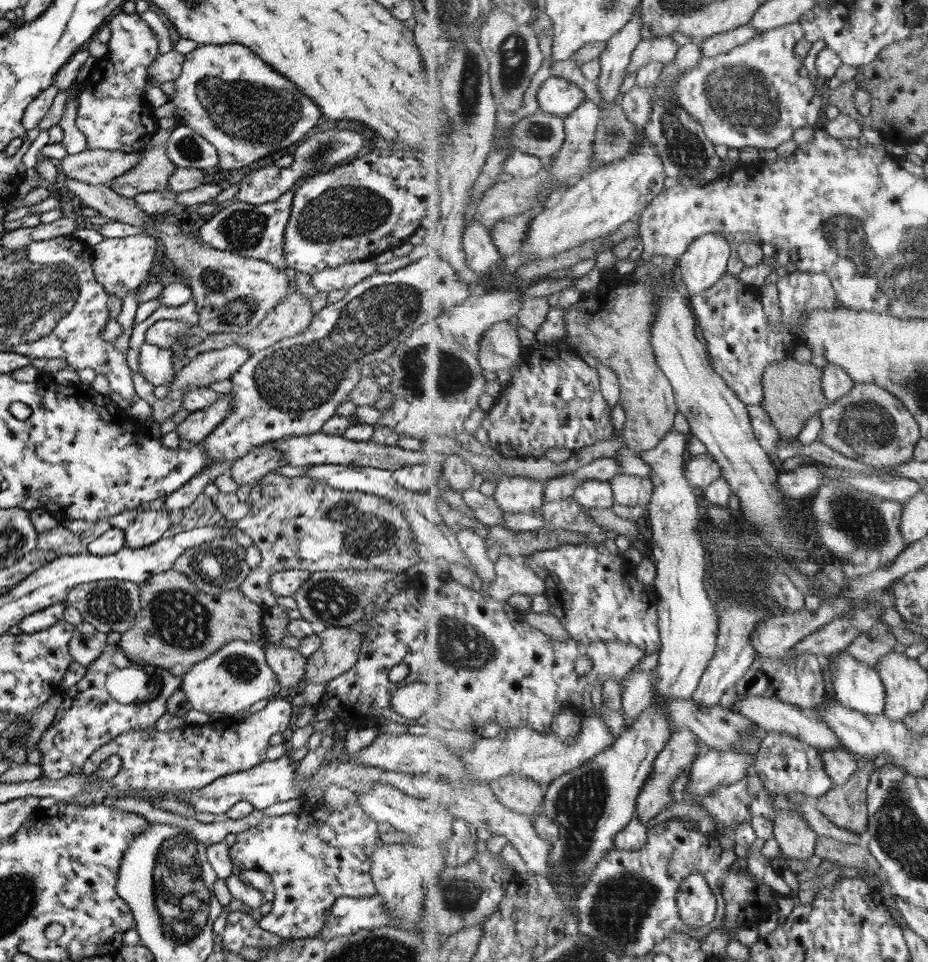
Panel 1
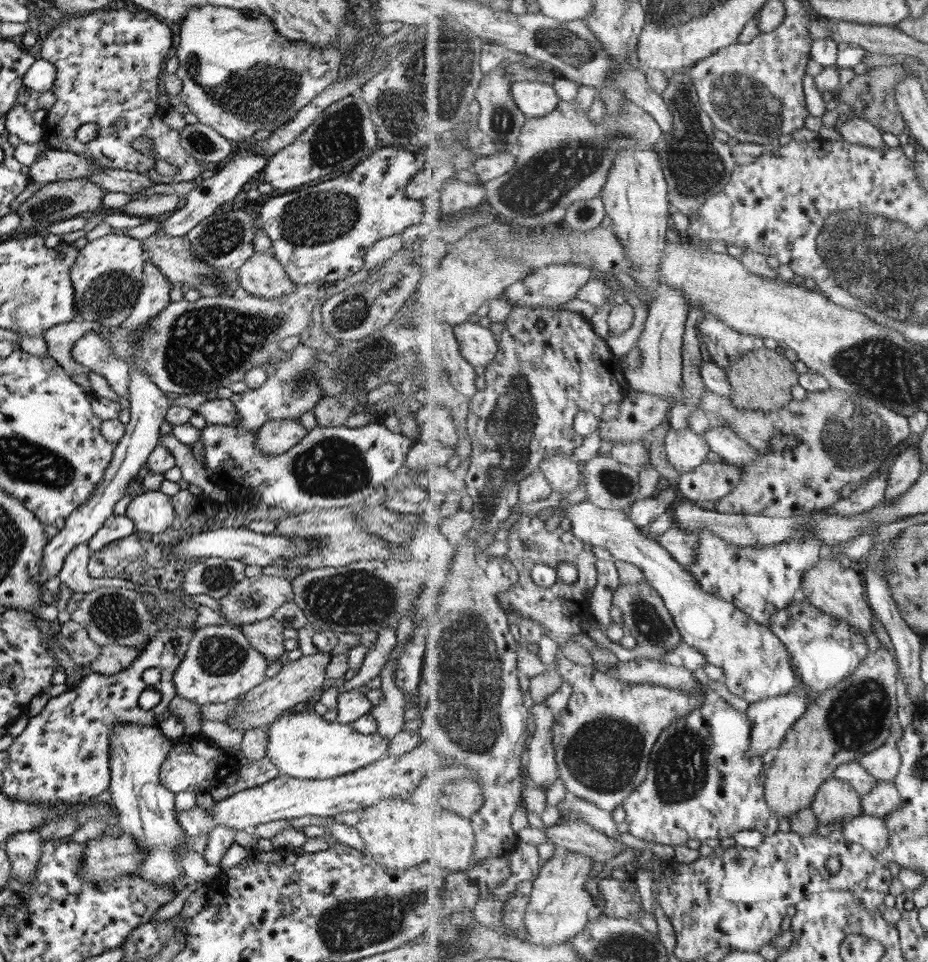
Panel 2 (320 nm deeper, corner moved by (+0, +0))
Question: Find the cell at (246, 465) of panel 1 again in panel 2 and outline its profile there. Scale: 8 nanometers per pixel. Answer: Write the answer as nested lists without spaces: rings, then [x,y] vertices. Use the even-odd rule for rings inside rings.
[[[297,419],[267,421],[256,432],[256,447],[264,455],[278,455],[299,442],[305,433],[305,428]]]

